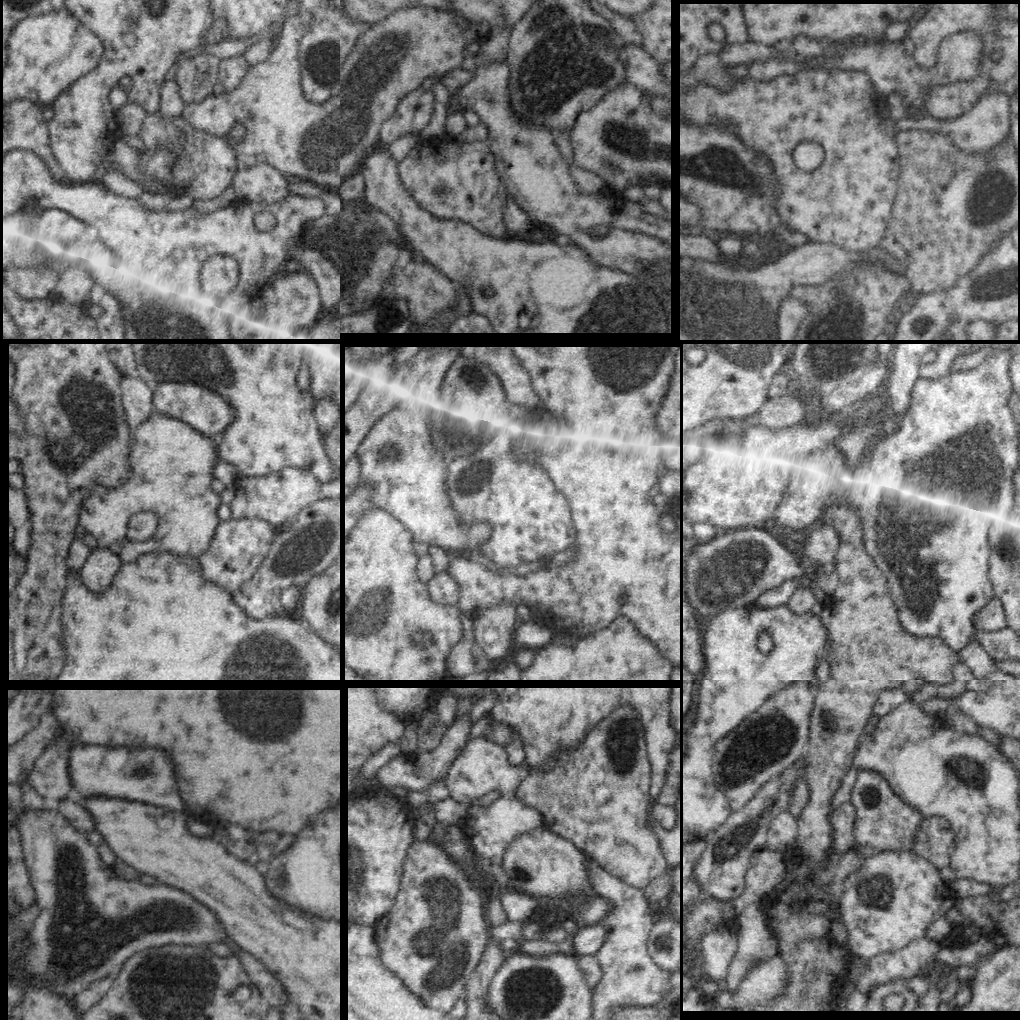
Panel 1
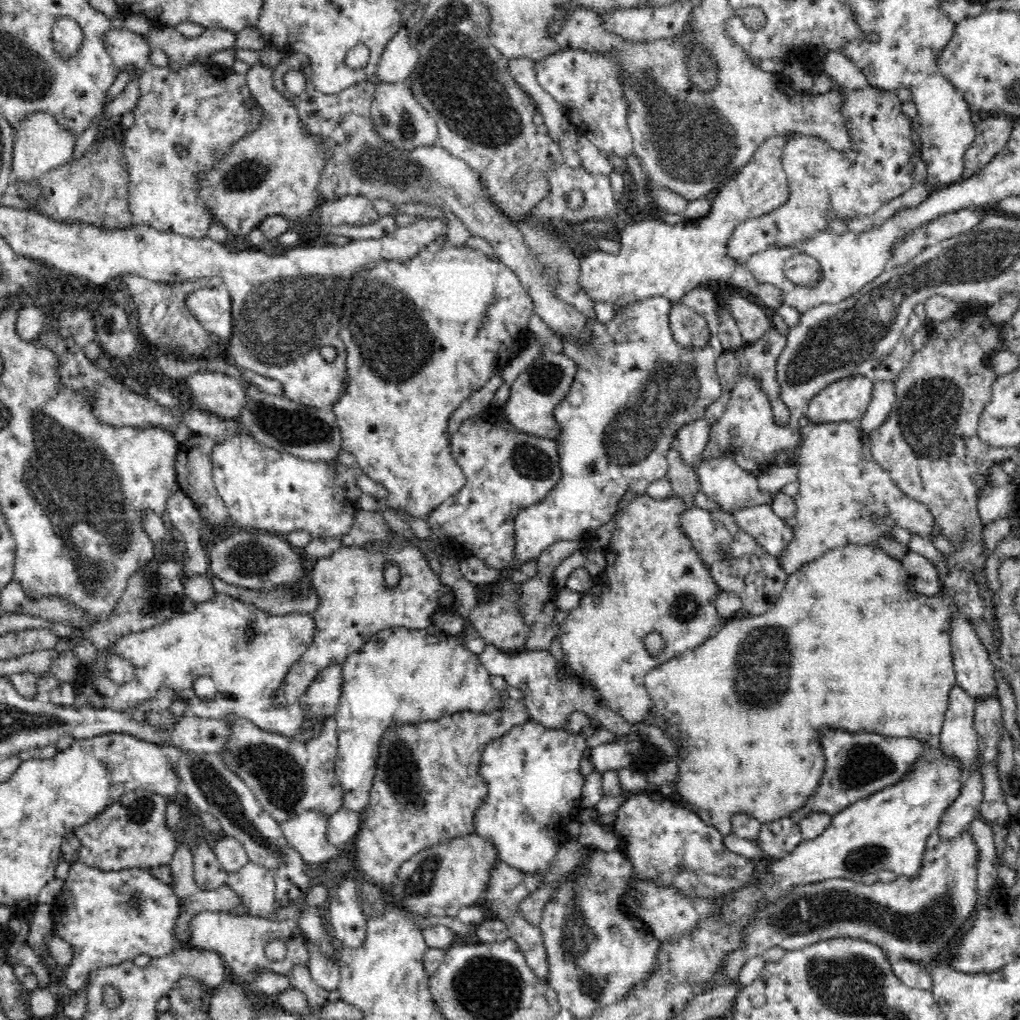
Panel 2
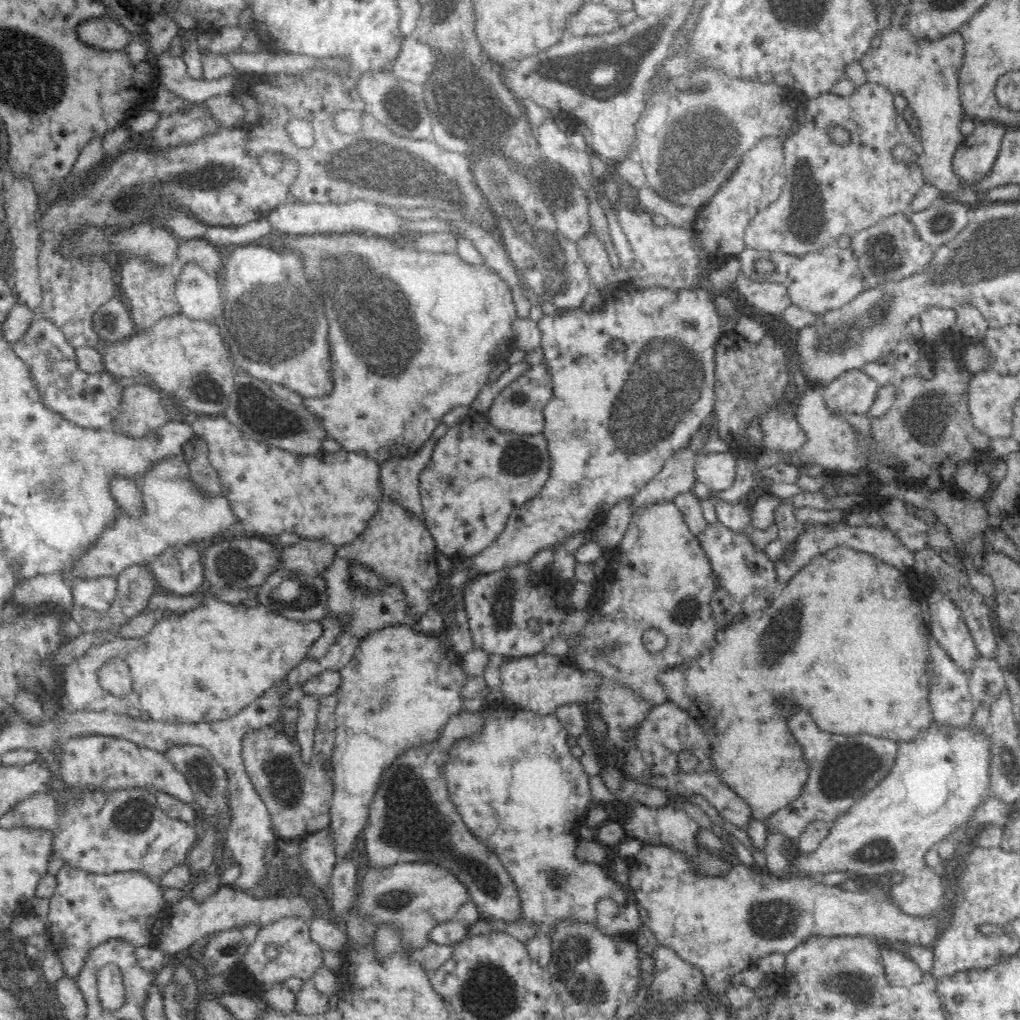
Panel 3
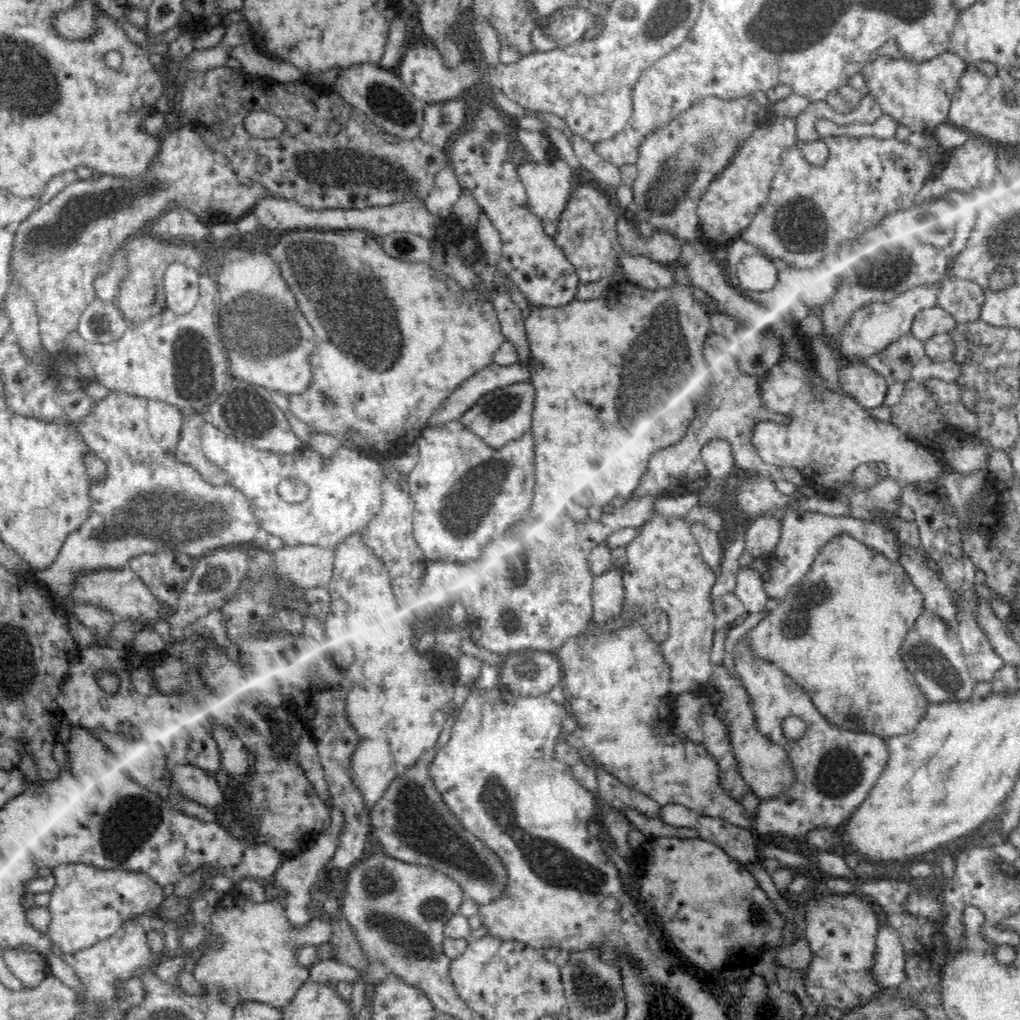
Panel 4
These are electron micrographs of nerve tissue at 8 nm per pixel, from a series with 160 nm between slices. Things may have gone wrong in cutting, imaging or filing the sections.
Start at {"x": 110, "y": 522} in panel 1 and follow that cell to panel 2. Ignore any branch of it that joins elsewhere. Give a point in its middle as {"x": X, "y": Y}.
{"x": 845, "y": 499}

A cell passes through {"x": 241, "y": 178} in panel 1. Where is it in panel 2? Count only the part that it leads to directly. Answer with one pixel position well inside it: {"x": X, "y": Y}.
{"x": 655, "y": 259}

